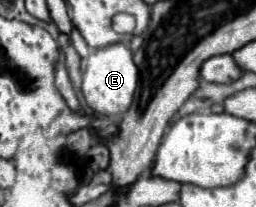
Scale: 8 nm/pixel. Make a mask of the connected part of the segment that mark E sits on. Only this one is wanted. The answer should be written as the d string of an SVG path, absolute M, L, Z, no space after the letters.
M72 29L71 37L74 48L86 64L81 91L85 95L89 109L97 115L103 115L103 117L125 115L131 101L133 101L133 93L135 93L137 81L139 81L139 71L137 71L137 65L133 63L131 49L125 43L113 43L107 47L93 49L85 43L83 35L77 29Z

